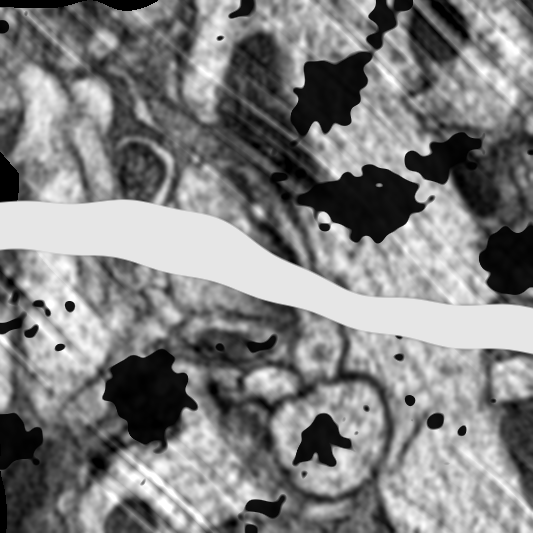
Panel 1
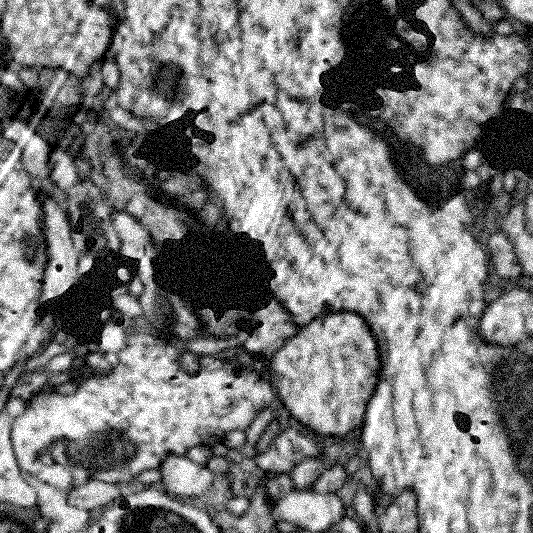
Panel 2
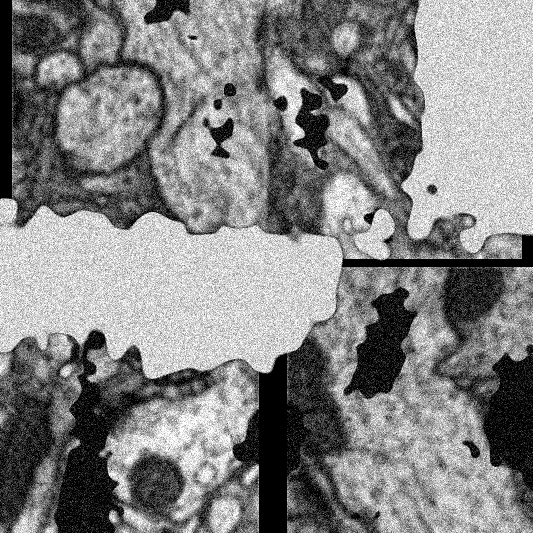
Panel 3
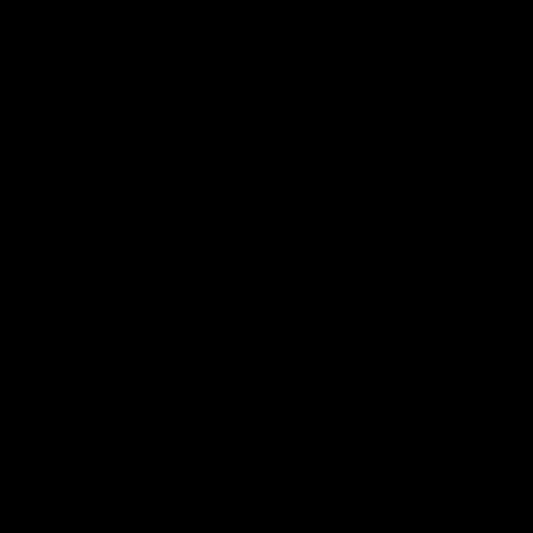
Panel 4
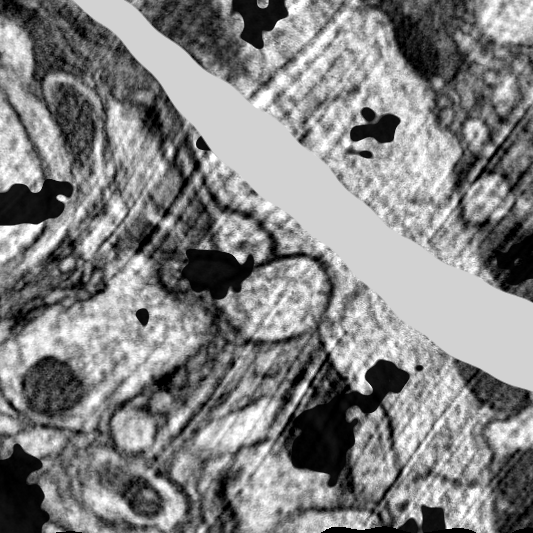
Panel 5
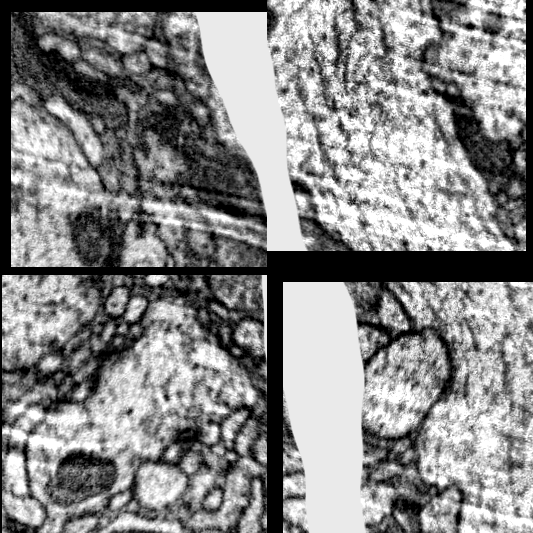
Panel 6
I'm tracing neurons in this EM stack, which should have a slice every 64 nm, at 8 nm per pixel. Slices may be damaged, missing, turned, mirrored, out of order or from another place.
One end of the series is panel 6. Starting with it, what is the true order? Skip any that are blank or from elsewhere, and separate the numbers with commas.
6, 2, 5, 1, 3

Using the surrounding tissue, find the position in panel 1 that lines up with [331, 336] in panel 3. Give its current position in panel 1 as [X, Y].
[291, 25]

